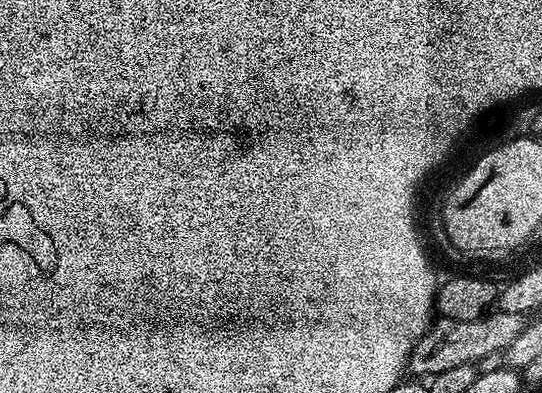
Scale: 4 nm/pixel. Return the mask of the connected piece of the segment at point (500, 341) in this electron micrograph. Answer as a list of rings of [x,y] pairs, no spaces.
[[[499,308],[483,314],[478,320],[450,320],[437,317],[428,327],[428,331],[416,341],[412,355],[408,358],[408,370],[416,376],[431,376],[438,372],[447,372],[450,368],[480,364],[483,358],[503,355],[504,349],[522,332],[525,315],[506,312]]]

